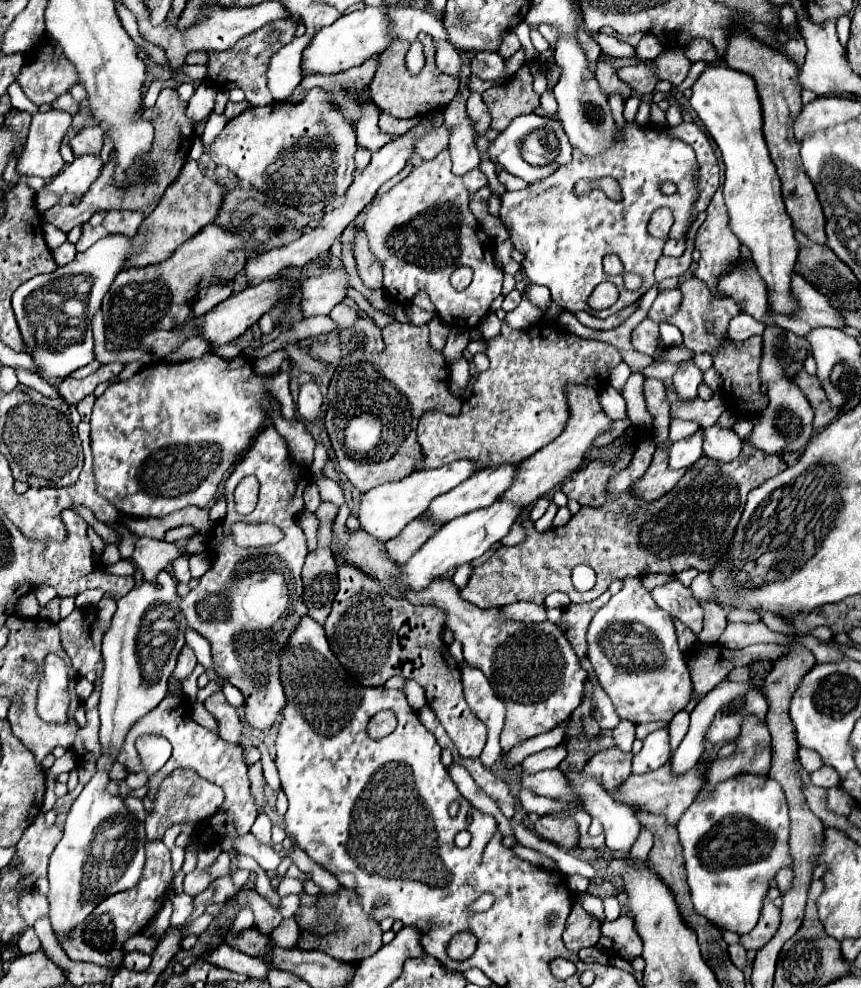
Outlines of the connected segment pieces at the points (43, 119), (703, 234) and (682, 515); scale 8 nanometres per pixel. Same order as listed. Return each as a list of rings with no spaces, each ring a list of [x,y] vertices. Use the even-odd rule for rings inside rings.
[[[16,81],[8,87],[8,94],[14,109],[16,107],[17,110],[26,111],[32,116],[26,150],[24,150],[22,156],[18,158],[18,172],[20,172],[20,174],[26,174],[26,176],[40,176],[40,178],[44,178],[44,180],[60,174],[60,170],[62,170],[62,166],[64,166],[64,160],[62,160],[62,156],[60,156],[60,144],[62,144],[62,138],[64,138],[66,130],[68,130],[70,124],[72,124],[72,114],[62,112],[62,110],[40,112],[38,107],[27,98]]]
[[[722,188],[716,190],[706,214],[708,216],[704,224],[698,228],[694,240],[694,246],[700,252],[700,262],[694,276],[712,286],[716,274],[730,270],[732,264],[736,264],[736,260],[740,258],[740,254],[738,238],[728,226],[728,210],[722,198]]]
[[[642,440],[630,466],[608,482],[606,492],[610,494],[610,500],[598,508],[582,506],[566,526],[538,532],[532,520],[524,520],[524,540],[516,546],[500,546],[494,556],[482,566],[476,566],[468,584],[460,590],[460,596],[478,608],[500,608],[520,600],[544,604],[544,598],[556,590],[566,592],[572,602],[590,602],[606,592],[614,580],[630,576],[644,578],[652,572],[676,576],[686,568],[710,572],[712,564],[720,560],[720,554],[728,550],[748,492],[760,482],[786,470],[782,454],[766,454],[750,442],[744,442],[736,460],[718,462],[702,456],[686,470],[674,490],[656,502],[638,504],[627,489],[631,482],[644,476],[654,450],[654,440]],[[578,564],[588,564],[596,572],[598,580],[590,592],[580,594],[572,586],[570,574]]]

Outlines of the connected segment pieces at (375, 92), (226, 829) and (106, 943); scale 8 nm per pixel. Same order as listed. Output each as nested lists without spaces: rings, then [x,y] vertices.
[[[422,32],[422,34],[418,34],[418,40],[424,46],[424,58],[426,58],[426,64],[420,70],[420,74],[410,74],[404,64],[410,42],[394,40],[386,48],[386,52],[380,56],[380,66],[370,84],[370,94],[372,94],[372,100],[376,102],[376,106],[384,112],[390,112],[396,118],[418,118],[418,116],[426,116],[434,108],[444,108],[450,104],[460,88],[457,77],[444,74],[436,68],[436,62],[434,62],[436,46],[434,46],[432,36]]]
[[[170,676],[170,682],[168,682],[168,694],[164,698],[164,702],[160,702],[156,706],[156,710],[148,712],[142,720],[138,720],[124,744],[122,744],[122,750],[120,754],[116,756],[116,762],[120,762],[128,773],[138,773],[142,770],[140,766],[140,760],[138,760],[138,752],[134,748],[134,740],[140,736],[140,734],[162,734],[170,740],[172,744],[172,756],[170,760],[150,778],[150,798],[154,798],[160,782],[168,776],[168,772],[172,772],[174,768],[182,766],[182,768],[192,768],[196,770],[202,778],[206,778],[208,782],[220,786],[226,794],[226,800],[224,800],[224,806],[216,812],[214,820],[214,836],[226,836],[224,840],[232,840],[234,836],[240,836],[240,834],[246,834],[250,832],[256,816],[258,816],[258,808],[254,804],[254,798],[252,798],[252,792],[250,792],[250,780],[248,780],[248,766],[244,762],[244,750],[240,744],[230,744],[230,742],[224,742],[222,738],[218,738],[214,732],[202,728],[200,724],[196,724],[190,714],[186,714],[186,708],[190,704],[186,704],[186,696],[182,694],[180,690],[180,680],[176,676]]]
[[[162,840],[146,842],[146,864],[138,884],[130,890],[112,894],[106,900],[102,900],[92,910],[92,914],[68,938],[64,938],[64,942],[60,942],[66,954],[70,956],[70,960],[92,962],[106,968],[120,968],[122,956],[124,956],[122,952],[124,942],[130,936],[140,934],[142,928],[146,928],[154,920],[154,916],[158,914],[158,910],[162,908],[166,900],[172,878],[174,878],[172,860],[170,860],[170,850],[166,848],[166,844]]]

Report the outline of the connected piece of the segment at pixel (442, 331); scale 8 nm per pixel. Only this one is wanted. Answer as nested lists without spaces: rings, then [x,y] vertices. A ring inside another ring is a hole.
[[[434,316],[430,322],[428,322],[428,328],[430,328],[430,346],[434,350],[444,350],[444,344],[446,344],[446,336],[448,336],[448,326],[444,322],[440,322],[438,316]]]

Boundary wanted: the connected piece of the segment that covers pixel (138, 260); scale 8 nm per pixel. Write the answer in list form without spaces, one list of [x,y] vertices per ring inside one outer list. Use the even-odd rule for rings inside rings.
[[[188,158],[180,170],[176,182],[172,182],[168,186],[168,190],[164,192],[156,210],[150,216],[146,216],[144,222],[140,224],[140,230],[132,238],[134,254],[126,258],[124,268],[146,268],[150,264],[158,264],[158,262],[170,258],[172,252],[180,244],[184,244],[188,238],[198,234],[206,224],[210,224],[216,218],[216,212],[222,202],[222,194],[224,194],[224,186],[206,178],[198,170],[196,160]]]

